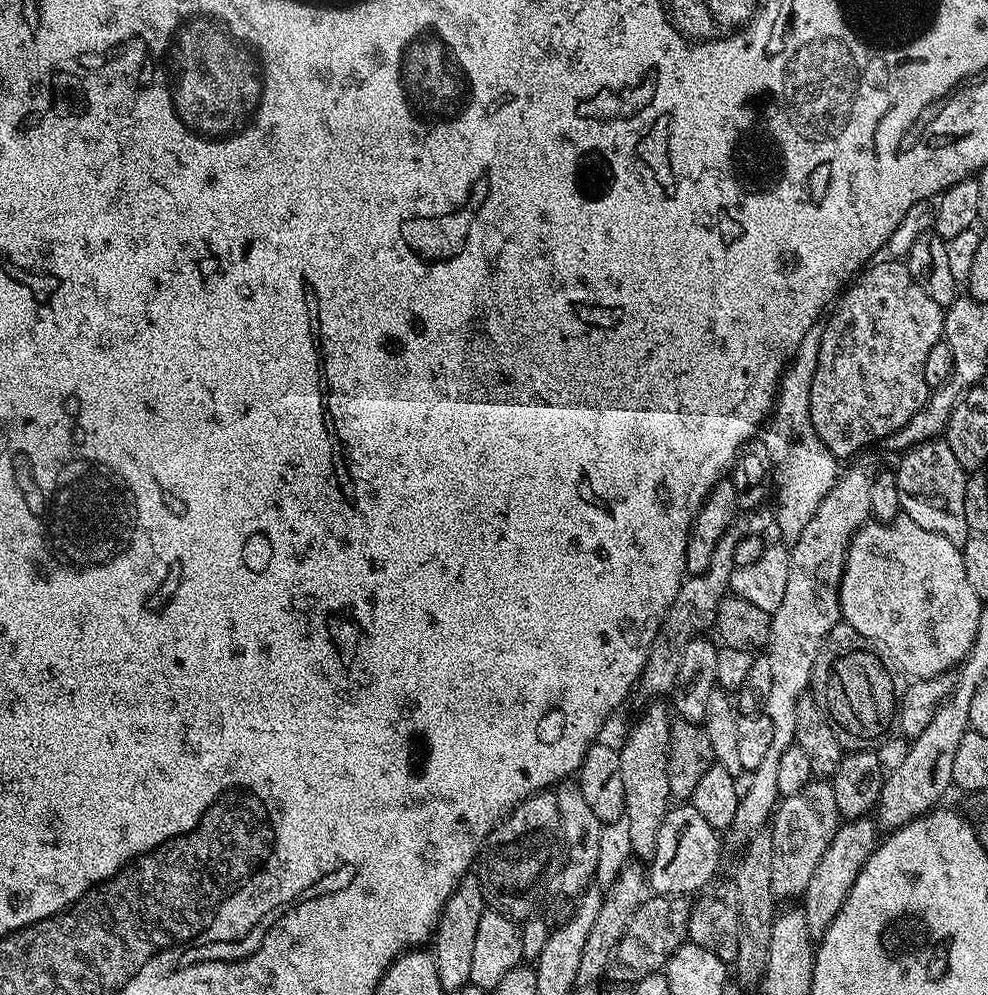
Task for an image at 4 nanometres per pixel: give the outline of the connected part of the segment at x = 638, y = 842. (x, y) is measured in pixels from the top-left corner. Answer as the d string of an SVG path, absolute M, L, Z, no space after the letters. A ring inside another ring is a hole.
M652 702L632 724L624 748L619 749L622 762L622 782L624 783L624 815L630 822L630 846L635 859L650 862L658 846L658 830L673 803L668 777L668 751L670 750L670 730L672 720L670 712L663 708L663 703Z

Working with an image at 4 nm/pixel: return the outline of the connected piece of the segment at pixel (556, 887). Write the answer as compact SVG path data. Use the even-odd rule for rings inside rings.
M561 782L555 785L554 791L558 798L558 814L566 847L564 849L564 864L560 867L560 873L548 883L546 904L548 900L550 915L567 918L572 914L573 905L590 887L590 881L596 875L598 842L602 839L604 825L594 814L593 808L586 803L586 797L583 796L579 783Z

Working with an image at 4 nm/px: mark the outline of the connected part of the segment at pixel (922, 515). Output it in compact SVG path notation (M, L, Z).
M937 438L908 449L899 460L900 468L895 469L895 474L901 513L918 522L922 530L942 534L942 538L950 538L950 542L958 546L965 544L970 533L966 526L966 509L962 498L966 494L968 476L958 458L954 458L950 446Z

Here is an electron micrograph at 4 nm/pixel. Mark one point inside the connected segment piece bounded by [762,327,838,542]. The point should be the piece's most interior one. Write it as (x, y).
(805, 470)

